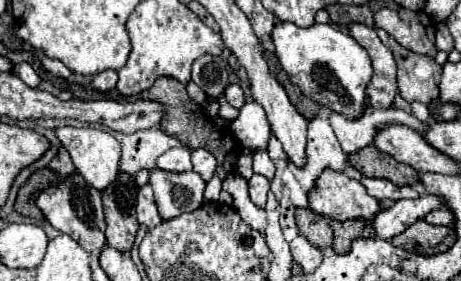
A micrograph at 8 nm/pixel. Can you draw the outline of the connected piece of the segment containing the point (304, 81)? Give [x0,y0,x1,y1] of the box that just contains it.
[272,22,372,118]

